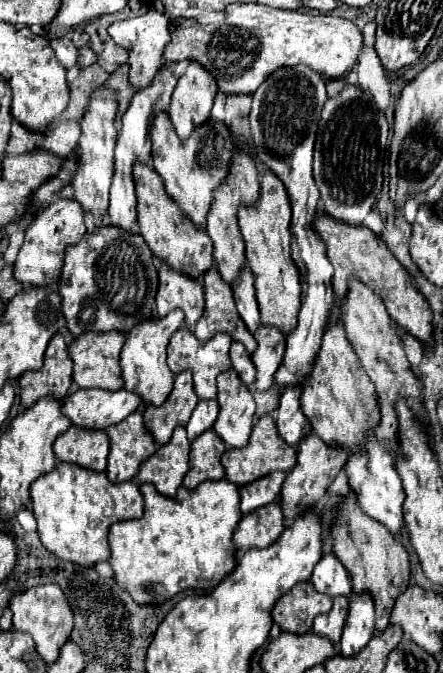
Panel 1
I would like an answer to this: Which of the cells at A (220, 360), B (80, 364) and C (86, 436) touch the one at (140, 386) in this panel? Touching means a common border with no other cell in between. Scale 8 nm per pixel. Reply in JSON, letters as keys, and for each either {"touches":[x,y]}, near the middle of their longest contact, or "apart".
{"A":{"touches":[166,354]},"B":{"touches":[120,362]},"C":"apart"}

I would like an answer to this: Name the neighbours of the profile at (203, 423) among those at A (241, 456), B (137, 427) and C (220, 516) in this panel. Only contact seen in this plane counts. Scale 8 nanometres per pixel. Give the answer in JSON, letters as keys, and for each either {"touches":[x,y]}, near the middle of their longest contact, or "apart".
{"A":"apart","B":"apart","C":"apart"}

